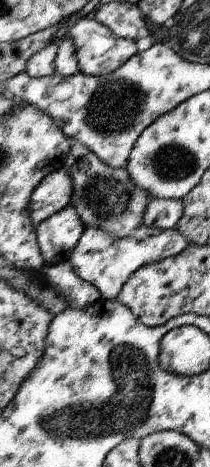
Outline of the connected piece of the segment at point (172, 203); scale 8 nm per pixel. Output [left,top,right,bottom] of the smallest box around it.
[144,198,185,229]

